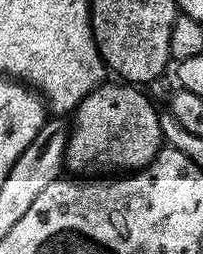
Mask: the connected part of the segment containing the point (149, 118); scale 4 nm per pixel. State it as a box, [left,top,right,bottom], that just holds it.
[65,82,163,176]

